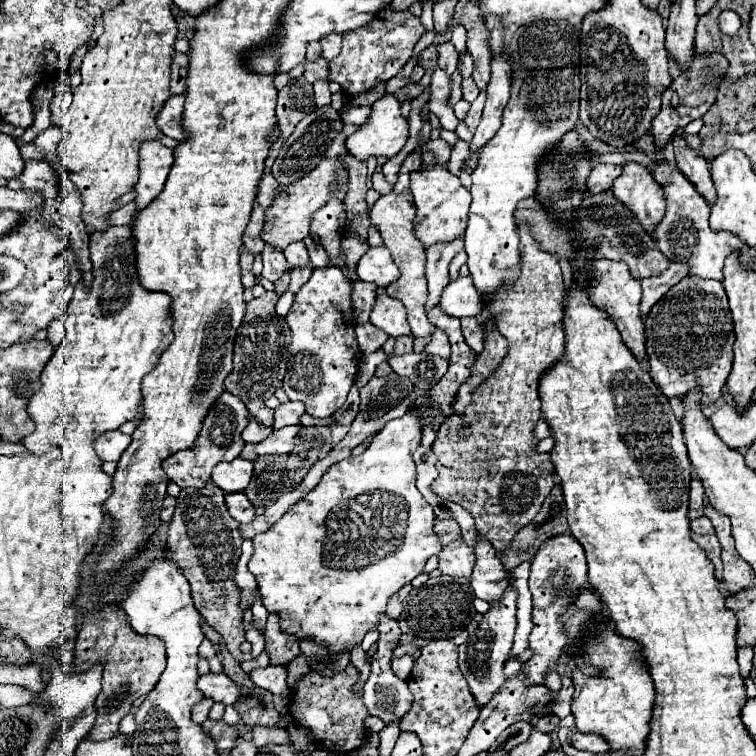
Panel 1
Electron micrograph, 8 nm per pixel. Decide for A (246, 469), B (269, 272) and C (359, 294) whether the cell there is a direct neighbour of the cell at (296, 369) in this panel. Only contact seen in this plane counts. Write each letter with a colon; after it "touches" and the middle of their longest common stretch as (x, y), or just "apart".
A: apart
B: apart
C: touches (352, 303)

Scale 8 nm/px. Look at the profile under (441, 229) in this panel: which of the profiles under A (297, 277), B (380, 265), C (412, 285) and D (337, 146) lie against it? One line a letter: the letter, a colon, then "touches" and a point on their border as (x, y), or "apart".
A: apart
B: apart
C: touches (414, 208)
D: apart

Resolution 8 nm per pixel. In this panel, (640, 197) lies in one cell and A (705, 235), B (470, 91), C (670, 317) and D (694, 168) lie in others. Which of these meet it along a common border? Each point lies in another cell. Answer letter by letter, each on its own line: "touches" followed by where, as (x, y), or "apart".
A: touches (665, 209)
B: apart
C: apart
D: apart

